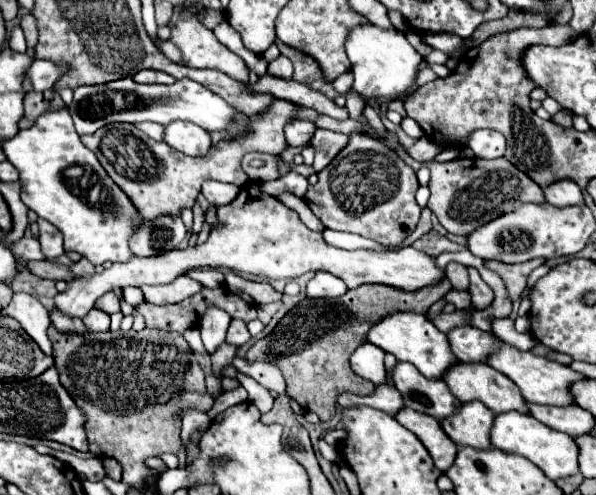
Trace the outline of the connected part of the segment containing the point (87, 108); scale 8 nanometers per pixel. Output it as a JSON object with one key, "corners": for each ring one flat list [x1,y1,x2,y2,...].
{"corners":[[129,77,109,81,103,85,81,85,79,89,75,89,69,113,79,135,95,133,97,129,109,123,155,121,167,125,169,121,177,119,197,123,207,131,221,131,231,123,233,115,237,115,237,111,231,105,227,105,219,95,211,93,209,89,191,79,181,79,173,85,139,85]]}

